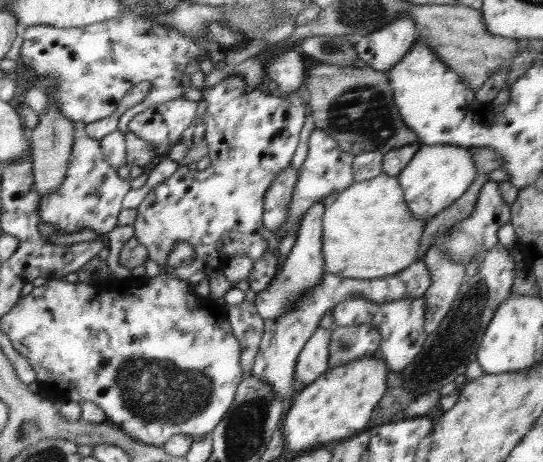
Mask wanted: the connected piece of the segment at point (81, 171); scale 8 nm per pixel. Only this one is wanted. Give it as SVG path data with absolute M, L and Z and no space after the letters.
M88 135L77 139L68 179L60 193L44 195L41 214L44 223L58 225L62 233L83 229L107 234L119 226L124 200L132 191L132 180L120 177L118 168L108 162L102 142Z

